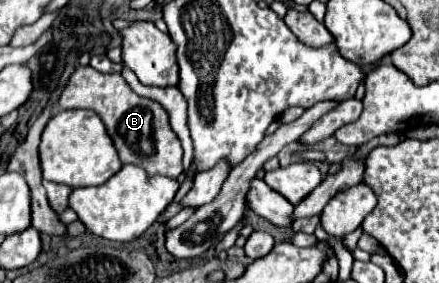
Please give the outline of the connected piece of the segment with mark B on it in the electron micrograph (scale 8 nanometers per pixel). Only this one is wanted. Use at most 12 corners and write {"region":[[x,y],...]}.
{"region":[[77,67],[61,109],[91,109],[121,161],[177,179],[167,111],[121,73]]}

